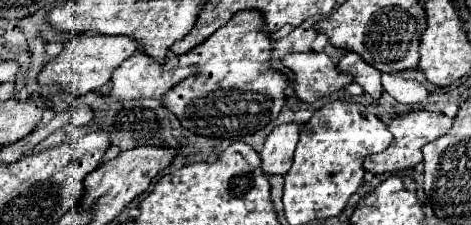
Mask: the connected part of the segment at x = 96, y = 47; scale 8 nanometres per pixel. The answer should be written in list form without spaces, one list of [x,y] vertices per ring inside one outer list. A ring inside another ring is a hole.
[[[83,35],[71,41],[55,61],[47,63],[37,79],[39,83],[55,83],[71,95],[85,95],[89,91],[97,91],[97,87],[103,87],[111,79],[113,71],[137,49],[139,49],[139,43],[133,37]]]

